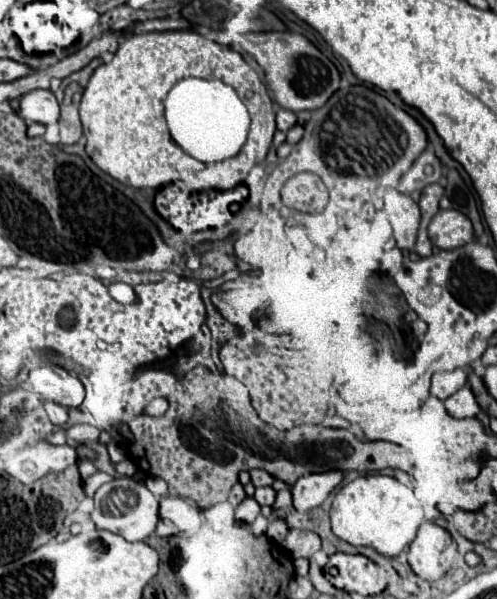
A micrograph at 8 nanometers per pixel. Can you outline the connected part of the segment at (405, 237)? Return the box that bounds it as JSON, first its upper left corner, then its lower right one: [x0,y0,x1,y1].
[383,189,421,251]

